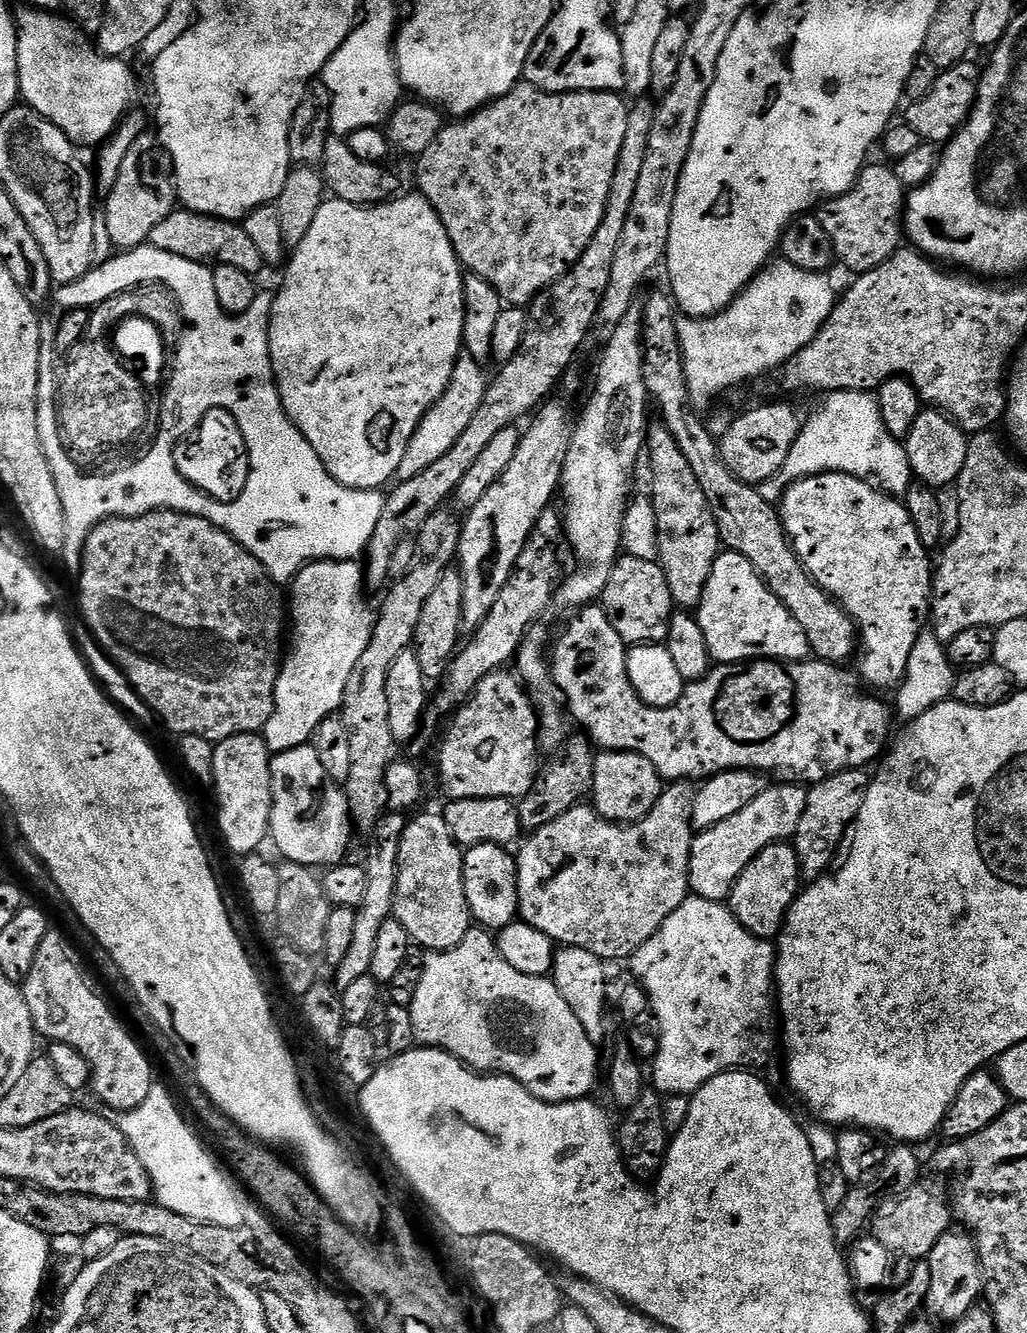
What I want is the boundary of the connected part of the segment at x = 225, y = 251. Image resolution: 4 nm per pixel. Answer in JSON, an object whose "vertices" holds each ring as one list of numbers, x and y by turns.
{"vertices":[[173,210,158,222,158,226,154,226,148,235,148,244,158,250,166,250,166,254,178,254,178,258,192,260,195,264,234,266,253,278,259,277,259,272,266,268,261,251,243,223,219,220,216,216,203,216,197,212]]}

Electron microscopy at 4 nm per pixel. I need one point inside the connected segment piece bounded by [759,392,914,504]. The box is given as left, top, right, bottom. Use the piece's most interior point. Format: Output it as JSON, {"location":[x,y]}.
{"location":[847,435]}

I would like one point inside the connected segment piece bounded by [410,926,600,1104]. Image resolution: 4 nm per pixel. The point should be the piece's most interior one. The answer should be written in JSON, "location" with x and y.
{"location":[470,1002]}

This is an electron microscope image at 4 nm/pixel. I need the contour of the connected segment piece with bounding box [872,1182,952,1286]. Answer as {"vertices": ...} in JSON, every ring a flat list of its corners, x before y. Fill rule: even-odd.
{"vertices":[[918,1182,903,1193,903,1200,884,1214,879,1213,872,1222,872,1236,894,1257,890,1280,899,1286,910,1276,913,1264,923,1261,937,1244,938,1238,949,1231,952,1224,951,1207,947,1197,932,1186],[882,1214,882,1215,881,1215]]}

